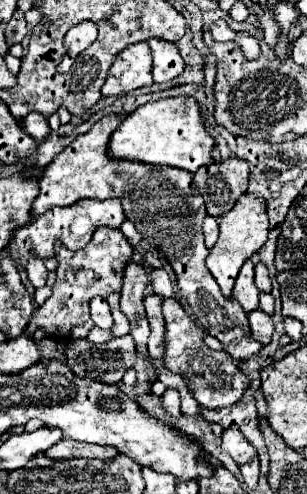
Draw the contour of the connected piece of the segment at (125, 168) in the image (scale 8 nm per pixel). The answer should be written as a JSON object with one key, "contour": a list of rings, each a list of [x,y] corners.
{"contour":[[[118,116],[102,118],[90,128],[90,132],[80,134],[42,170],[42,178],[38,180],[40,194],[32,202],[32,218],[38,218],[54,206],[70,206],[82,198],[122,198],[126,218],[134,222],[144,240],[152,244],[152,248],[156,248],[176,272],[176,286],[180,296],[190,304],[194,322],[214,336],[236,362],[250,358],[262,348],[262,344],[250,336],[250,326],[242,306],[234,298],[226,300],[222,296],[216,280],[204,264],[208,256],[202,236],[202,220],[206,210],[202,194],[192,182],[192,174],[170,166],[106,160],[106,144],[110,140],[110,132],[114,132],[118,124]]]}

